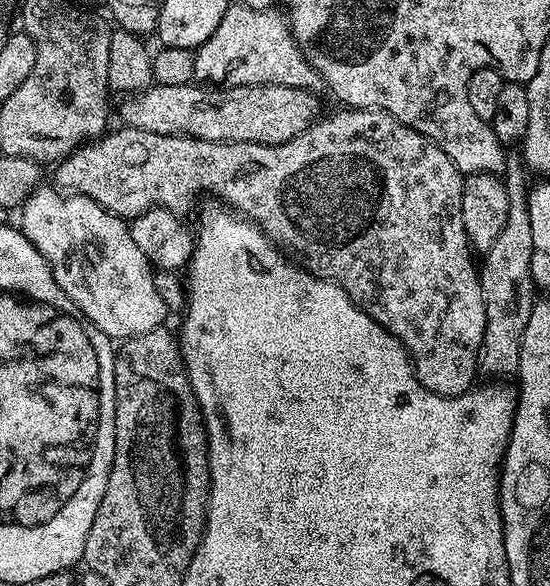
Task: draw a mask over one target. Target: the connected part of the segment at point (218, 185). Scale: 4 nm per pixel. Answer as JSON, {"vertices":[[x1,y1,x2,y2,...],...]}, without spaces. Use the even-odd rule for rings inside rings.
{"vertices":[[338,108,335,114,319,117,300,136,290,142,281,142,275,146,265,146,259,142,205,142,199,138,186,138,183,134,157,134,143,130,111,129,101,138,83,144,74,153,57,163,53,181,59,187,75,194,83,194,101,204,105,210,112,212,118,218,132,220,140,216,145,210,153,206,163,206,166,210,179,216,185,215,185,210,194,202,194,197,201,190,215,194,229,209,237,212,241,217,258,225,266,237,281,248,301,269,307,270,317,278,326,278,335,282,365,314,372,316,376,324,380,324,410,354,410,361,414,364,414,374,420,384,434,394,445,398,459,398,475,385,474,370,479,369,478,354,482,351,484,328,486,327,486,313,484,312,484,292,479,267,476,265,475,251,470,245,464,230,464,216,462,215,462,171,444,156,444,152,435,142,428,141,423,134,408,128,400,120,386,113,385,110,355,110,353,108]]}

